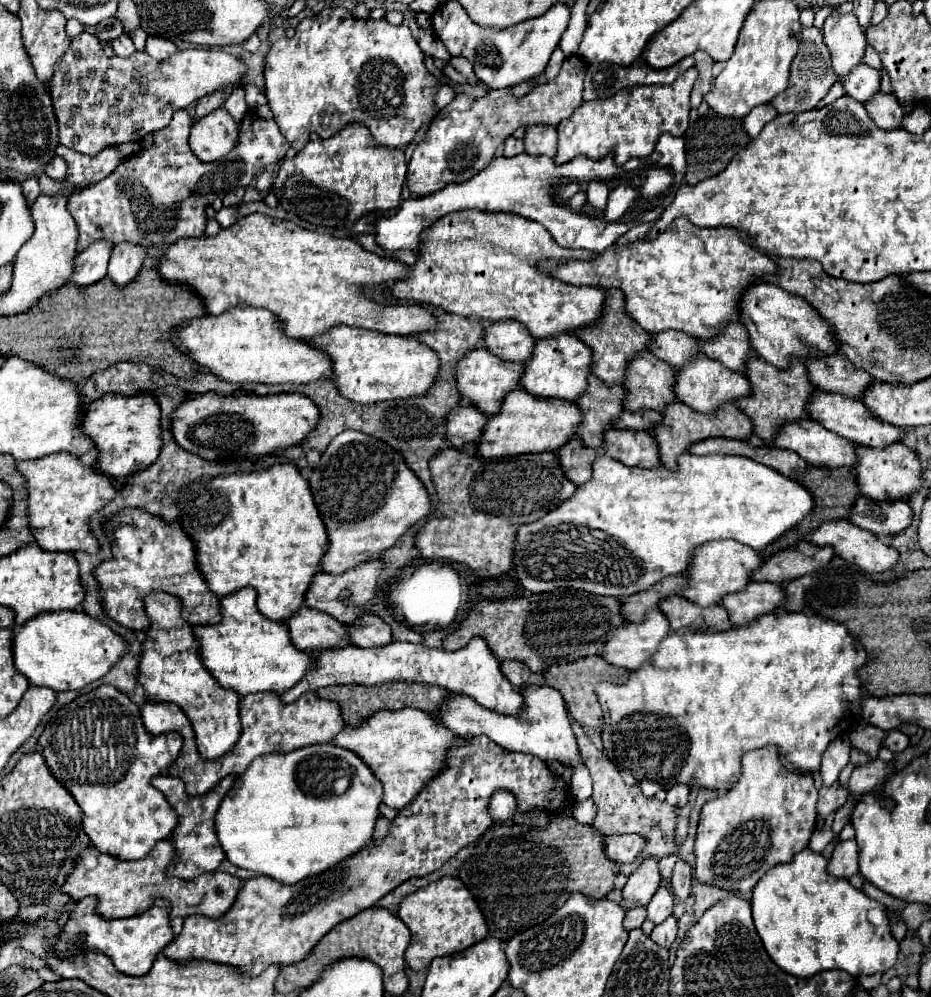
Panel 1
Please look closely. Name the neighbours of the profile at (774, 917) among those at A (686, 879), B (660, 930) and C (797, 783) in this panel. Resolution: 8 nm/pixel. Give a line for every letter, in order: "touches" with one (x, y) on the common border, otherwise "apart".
A: apart
B: apart
C: touches (773, 867)

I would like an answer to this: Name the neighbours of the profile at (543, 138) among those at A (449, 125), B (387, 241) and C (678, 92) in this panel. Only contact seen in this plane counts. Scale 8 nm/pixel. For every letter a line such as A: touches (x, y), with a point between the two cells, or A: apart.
A: touches (542, 124)
B: touches (539, 154)
C: touches (556, 142)

